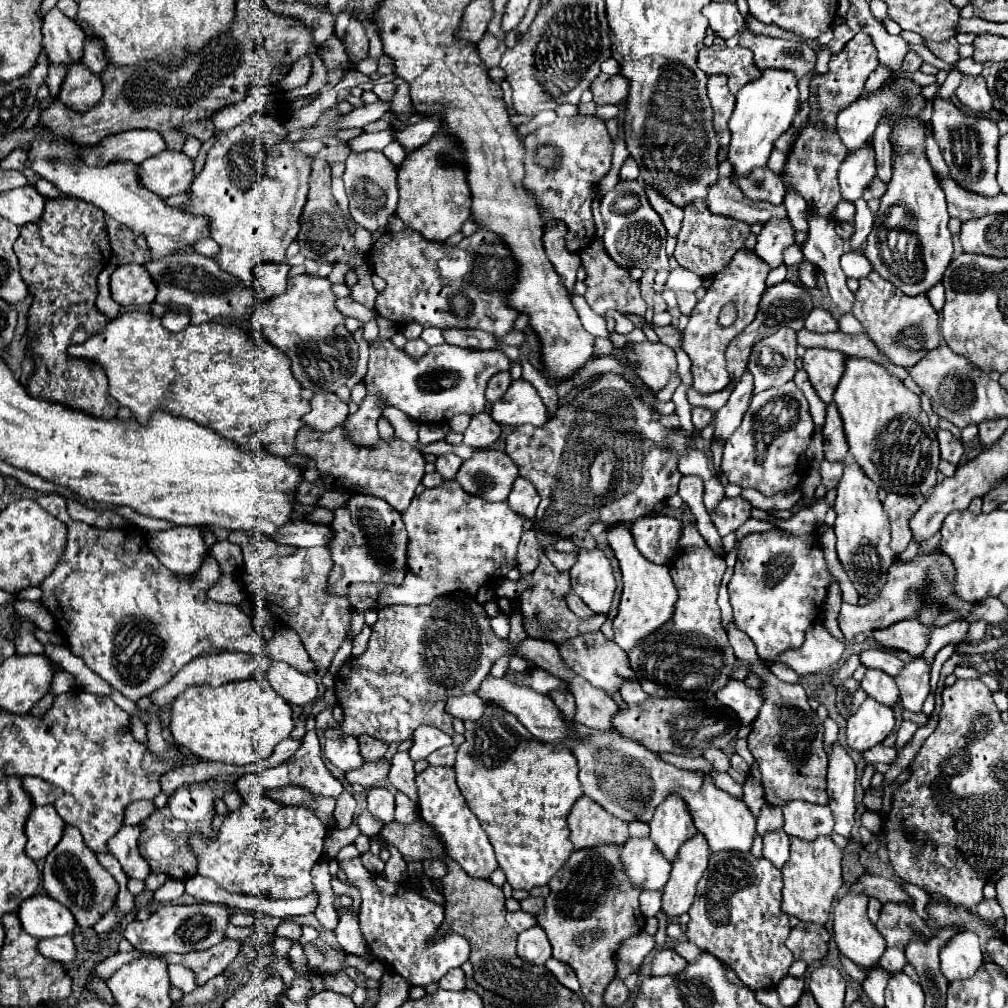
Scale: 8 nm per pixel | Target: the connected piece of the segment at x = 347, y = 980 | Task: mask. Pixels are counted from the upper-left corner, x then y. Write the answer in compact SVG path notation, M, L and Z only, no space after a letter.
M342 972L342 974L338 974L338 976L324 976L324 982L326 982L326 988L328 988L328 990L338 992L338 994L342 994L342 996L350 996L352 990L356 988L354 980L352 980L346 972Z

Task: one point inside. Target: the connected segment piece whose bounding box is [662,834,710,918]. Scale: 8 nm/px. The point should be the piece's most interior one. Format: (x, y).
(677, 895)

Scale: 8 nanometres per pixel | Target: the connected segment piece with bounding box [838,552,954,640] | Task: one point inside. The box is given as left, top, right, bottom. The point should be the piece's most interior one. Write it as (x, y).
(900, 598)

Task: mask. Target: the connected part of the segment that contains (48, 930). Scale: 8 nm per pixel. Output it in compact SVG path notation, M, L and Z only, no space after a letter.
M34 894L32 898L24 900L18 908L18 918L22 928L38 940L72 934L76 928L72 912L46 894Z

